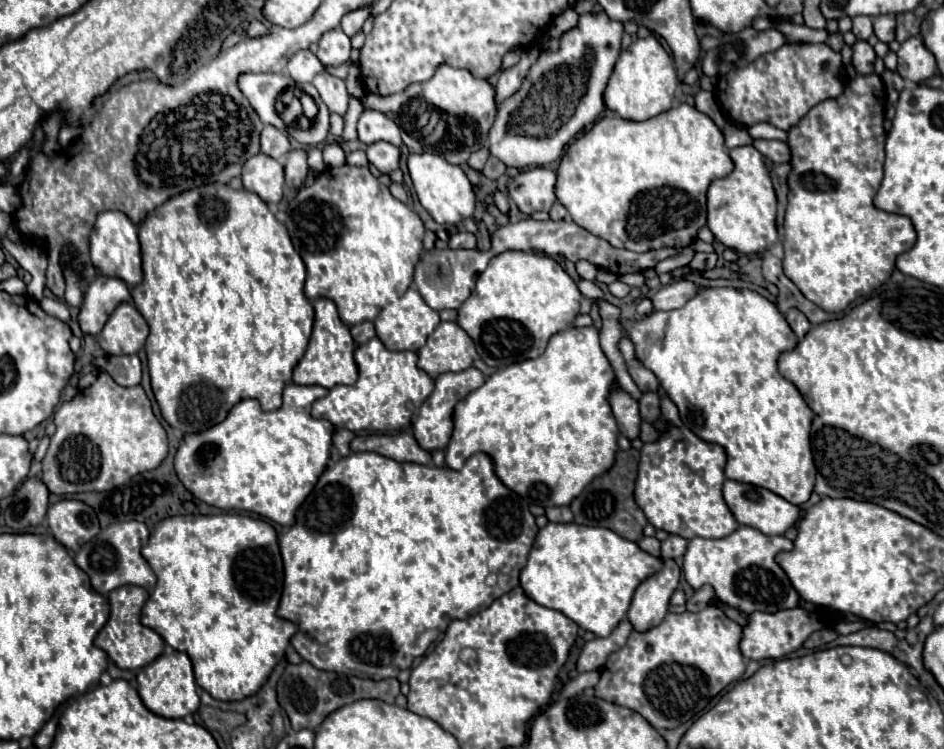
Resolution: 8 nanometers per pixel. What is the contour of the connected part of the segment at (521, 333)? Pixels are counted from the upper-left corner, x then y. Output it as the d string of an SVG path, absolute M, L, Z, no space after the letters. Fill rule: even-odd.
M505 251L495 255L479 275L471 297L459 307L457 323L475 341L479 357L497 369L539 357L551 335L565 331L579 313L581 291L563 267L531 251Z

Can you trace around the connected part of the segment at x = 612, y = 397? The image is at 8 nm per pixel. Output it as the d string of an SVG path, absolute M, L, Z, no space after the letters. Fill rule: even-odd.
M621 387L611 389L609 393L609 405L613 409L615 421L619 425L619 431L627 437L633 439L639 435L639 403Z

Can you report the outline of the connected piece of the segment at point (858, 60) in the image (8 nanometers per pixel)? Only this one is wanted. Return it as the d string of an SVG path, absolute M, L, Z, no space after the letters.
M857 41L853 45L853 67L857 75L869 75L873 73L875 63L875 51L867 41Z

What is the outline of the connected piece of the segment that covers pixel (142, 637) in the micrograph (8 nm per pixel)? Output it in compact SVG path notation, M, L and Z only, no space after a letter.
M125 585L125 587L119 587L119 589L109 593L111 615L109 615L109 621L105 623L105 627L97 633L95 645L99 649L103 649L119 669L145 667L147 663L151 663L153 659L157 659L163 653L165 641L153 629L143 627L143 633L141 633L139 617L141 617L141 607L143 607L147 597L149 597L147 589L137 587L137 585Z

